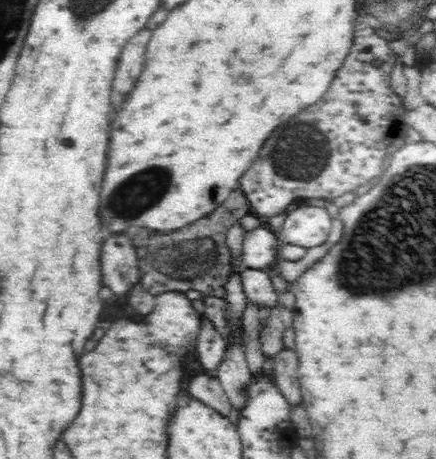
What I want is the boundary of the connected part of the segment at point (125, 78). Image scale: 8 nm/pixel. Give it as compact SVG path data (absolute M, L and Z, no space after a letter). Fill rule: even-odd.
M144 28L133 35L125 45L123 55L120 55L121 59L118 61L119 71L115 72L115 91L111 93L113 107L119 107L119 103L123 103L123 99L127 97L127 91L131 91L137 77L141 75L145 65L145 47L147 47L149 35L151 31Z

